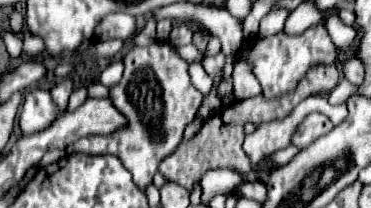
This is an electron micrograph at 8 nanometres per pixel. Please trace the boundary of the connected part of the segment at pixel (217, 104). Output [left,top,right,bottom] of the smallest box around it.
[197,73,221,122]

